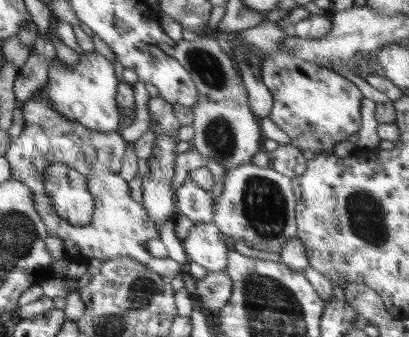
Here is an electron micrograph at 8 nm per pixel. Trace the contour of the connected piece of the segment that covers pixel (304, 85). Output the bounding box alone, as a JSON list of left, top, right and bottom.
[262,50,364,153]

